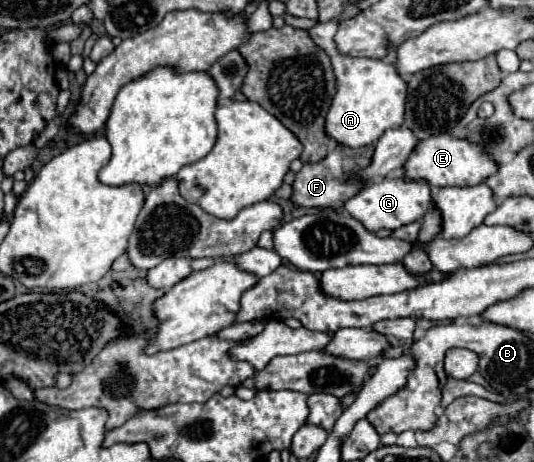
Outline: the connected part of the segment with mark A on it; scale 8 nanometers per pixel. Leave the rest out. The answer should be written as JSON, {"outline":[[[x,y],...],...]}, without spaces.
{"outline":[[[331,20],[325,24],[317,24],[315,28],[309,30],[313,42],[329,54],[337,76],[337,94],[327,114],[325,128],[327,128],[327,134],[335,138],[339,144],[345,144],[349,148],[361,148],[377,142],[385,130],[399,128],[403,124],[407,82],[399,76],[393,64],[387,64],[383,60],[373,60],[373,58],[353,58],[353,56],[339,54],[337,44],[333,40],[337,26],[339,26],[339,20]]]}

